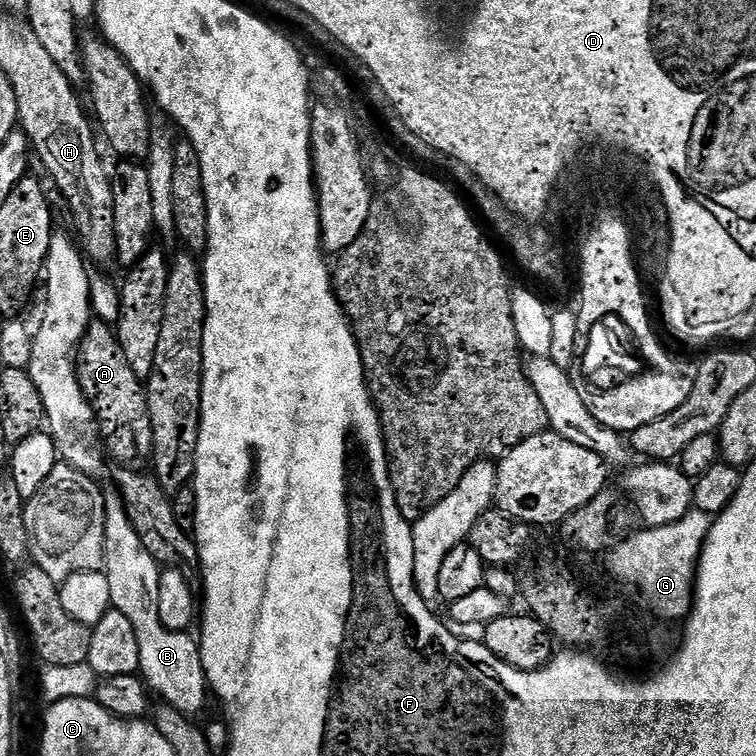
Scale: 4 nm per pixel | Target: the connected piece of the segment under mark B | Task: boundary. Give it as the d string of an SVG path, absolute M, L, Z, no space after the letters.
M119 495L104 498L104 577L110 582L110 602L115 611L126 614L138 637L139 675L153 693L184 716L199 717L204 703L210 700L210 685L202 666L200 641L188 632L175 632L162 626L158 615L158 582L161 565L142 546L138 530L130 522Z

